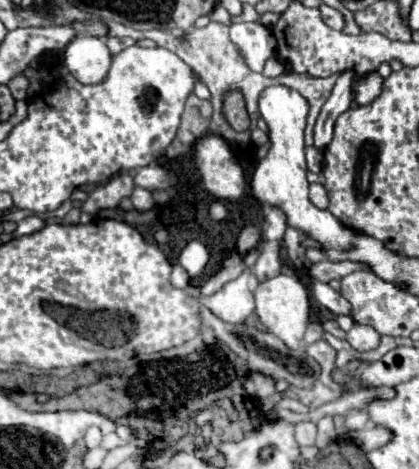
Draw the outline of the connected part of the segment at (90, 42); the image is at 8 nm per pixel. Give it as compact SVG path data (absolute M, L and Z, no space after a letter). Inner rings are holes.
M76 36L64 52L68 72L82 84L102 82L108 74L112 56L108 46L98 36Z

